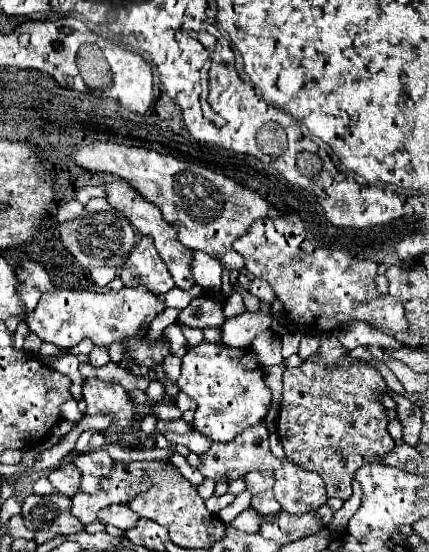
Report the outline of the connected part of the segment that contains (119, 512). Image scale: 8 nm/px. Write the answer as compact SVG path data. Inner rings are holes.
M116 505L116 507L104 507L98 513L98 521L104 525L114 525L122 531L126 531L128 527L132 527L132 523L136 523L138 515L128 511L128 505Z

